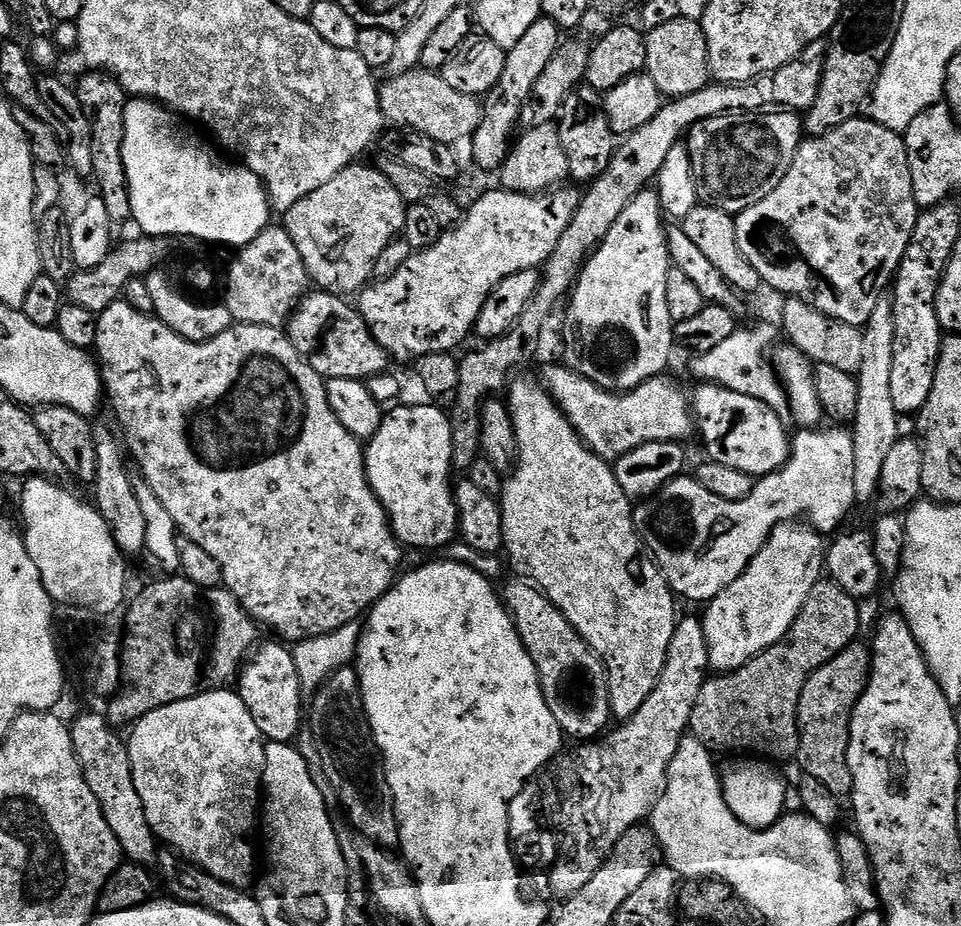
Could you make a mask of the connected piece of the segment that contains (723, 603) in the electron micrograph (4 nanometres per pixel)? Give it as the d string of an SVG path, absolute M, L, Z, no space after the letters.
M807 522L779 524L770 534L766 546L746 566L746 570L718 598L707 601L705 612L702 612L706 646L708 647L708 666L713 673L733 672L746 662L750 662L758 654L762 654L770 646L779 642L794 626L802 606L806 606L806 598L810 598L810 590L820 583L826 572L826 540Z

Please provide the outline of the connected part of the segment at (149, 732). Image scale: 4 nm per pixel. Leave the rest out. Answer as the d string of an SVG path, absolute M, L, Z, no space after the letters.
M221 690L218 692L203 692L197 696L186 698L182 702L174 702L170 706L162 706L141 720L131 725L132 737L127 737L126 743L130 754L130 766L134 774L134 790L138 790L138 798L142 798L142 806L146 810L146 822L154 830L157 841L164 840L169 849L175 850L190 864L197 864L206 874L218 878L235 888L245 890L253 887L258 876L258 852L252 849L252 831L258 828L258 809L262 804L262 785L264 782L264 736L258 730L258 722L250 718L250 710L246 710L246 702L242 702L239 691Z

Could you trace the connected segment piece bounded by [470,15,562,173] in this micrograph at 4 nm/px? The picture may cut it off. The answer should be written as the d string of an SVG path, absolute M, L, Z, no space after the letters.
M541 15L540 19L534 22L534 26L526 30L525 36L513 48L507 49L502 66L502 78L498 78L492 91L483 97L482 122L478 122L478 130L470 141L472 156L482 171L495 173L506 162L508 153L512 151L514 137L517 135L516 127L521 127L524 107L532 97L534 82L538 82L542 70L546 70L546 62L554 58L561 43L560 27L548 16Z

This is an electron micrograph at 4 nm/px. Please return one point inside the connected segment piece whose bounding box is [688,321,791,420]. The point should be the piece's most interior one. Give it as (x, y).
(741, 363)

